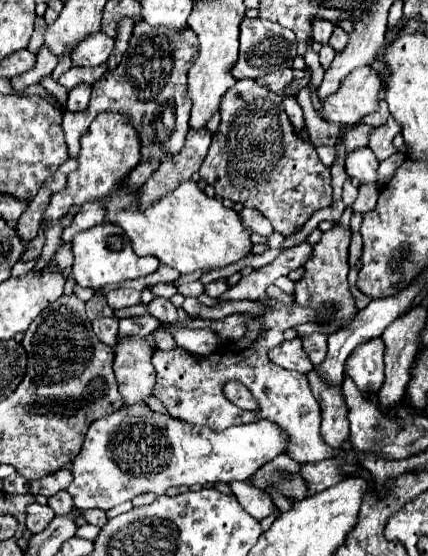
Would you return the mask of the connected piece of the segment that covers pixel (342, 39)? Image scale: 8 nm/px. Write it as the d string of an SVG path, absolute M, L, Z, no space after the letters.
M336 27L332 37L330 37L330 45L332 45L334 51L340 53L340 49L344 49L348 45L348 33L342 27Z

